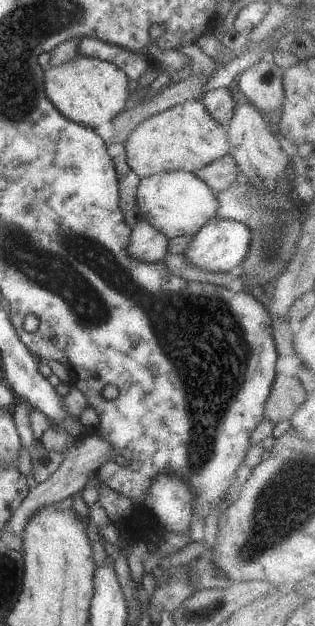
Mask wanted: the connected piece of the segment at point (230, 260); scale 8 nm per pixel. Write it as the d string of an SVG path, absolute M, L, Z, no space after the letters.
M211 217L191 237L182 255L187 262L191 262L191 265L196 266L199 270L208 273L224 273L239 266L242 258L246 256L249 241L250 230L242 222Z

